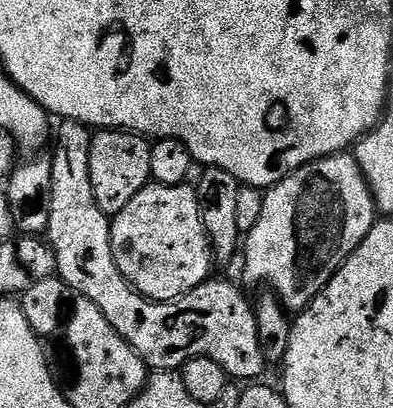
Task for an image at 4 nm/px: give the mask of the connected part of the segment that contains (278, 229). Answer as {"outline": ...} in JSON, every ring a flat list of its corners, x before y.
{"outline":[[350,152,334,153,331,157,310,161,264,192,261,219,257,219,257,227,253,227,253,231,246,233,241,249,243,277,251,285,263,285,259,287,276,293,284,309,302,311,329,284,351,252,363,242,365,235,369,235,376,220,377,210,371,188]]}

